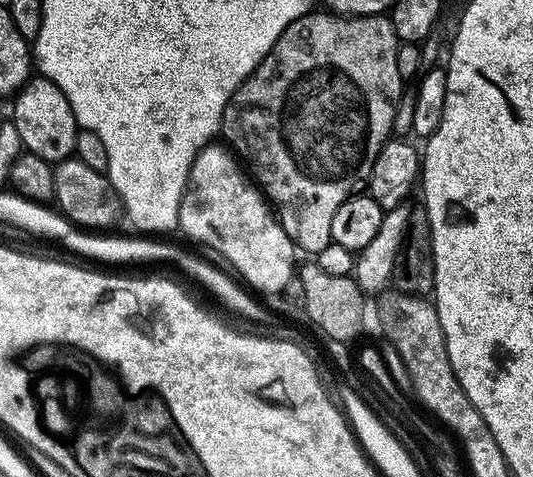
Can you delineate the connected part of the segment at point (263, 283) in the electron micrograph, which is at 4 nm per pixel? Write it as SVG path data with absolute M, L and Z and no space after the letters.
M206 147L194 158L194 166L188 175L188 185L180 203L179 231L185 232L190 239L197 240L198 243L205 244L208 248L213 248L218 255L224 256L225 262L223 261L223 263L249 289L255 290L257 293L283 293L294 278L292 259L298 256L298 249L286 234L284 227L280 225L280 221L277 220L275 211L270 207L264 193L253 183L249 173L242 167L241 161L227 147L224 147L225 149L216 147Z

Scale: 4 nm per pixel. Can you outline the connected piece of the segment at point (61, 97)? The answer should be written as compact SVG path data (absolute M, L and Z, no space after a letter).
M36 74L28 83L15 93L10 122L18 130L18 139L27 151L49 162L69 159L76 150L76 133L78 125L66 94L54 86L45 76Z

